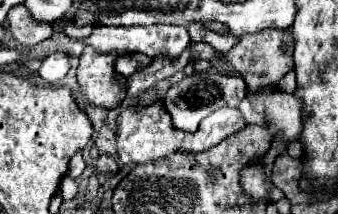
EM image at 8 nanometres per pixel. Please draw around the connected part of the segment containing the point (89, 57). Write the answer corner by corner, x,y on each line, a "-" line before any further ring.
85,47
77,69
77,79
83,95
91,103
105,109
115,109
127,97
127,87
115,81
115,61
121,55
129,55
129,51
111,51
105,55
103,51

